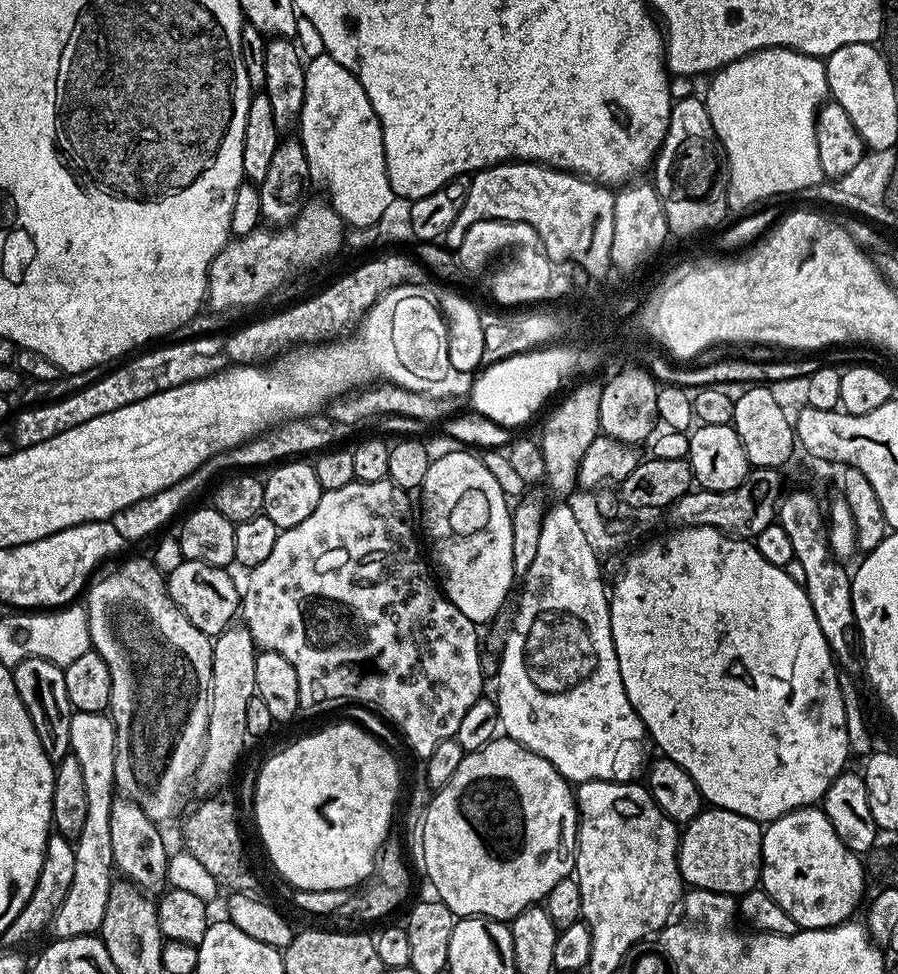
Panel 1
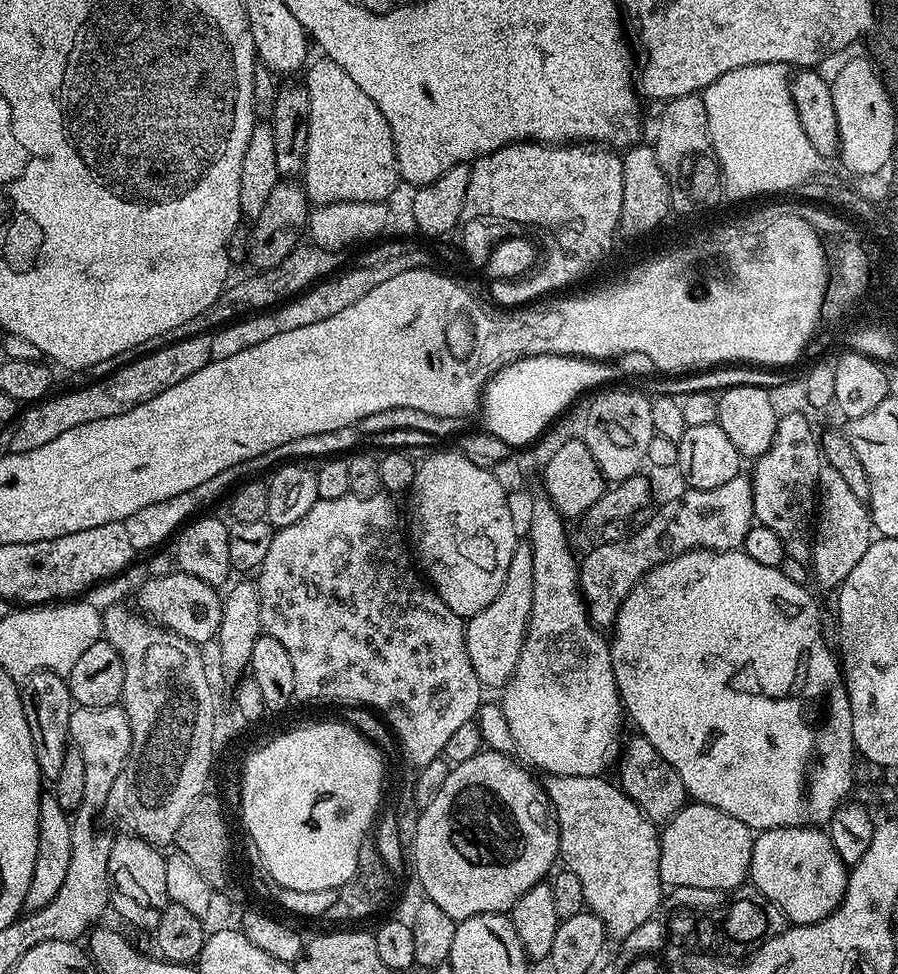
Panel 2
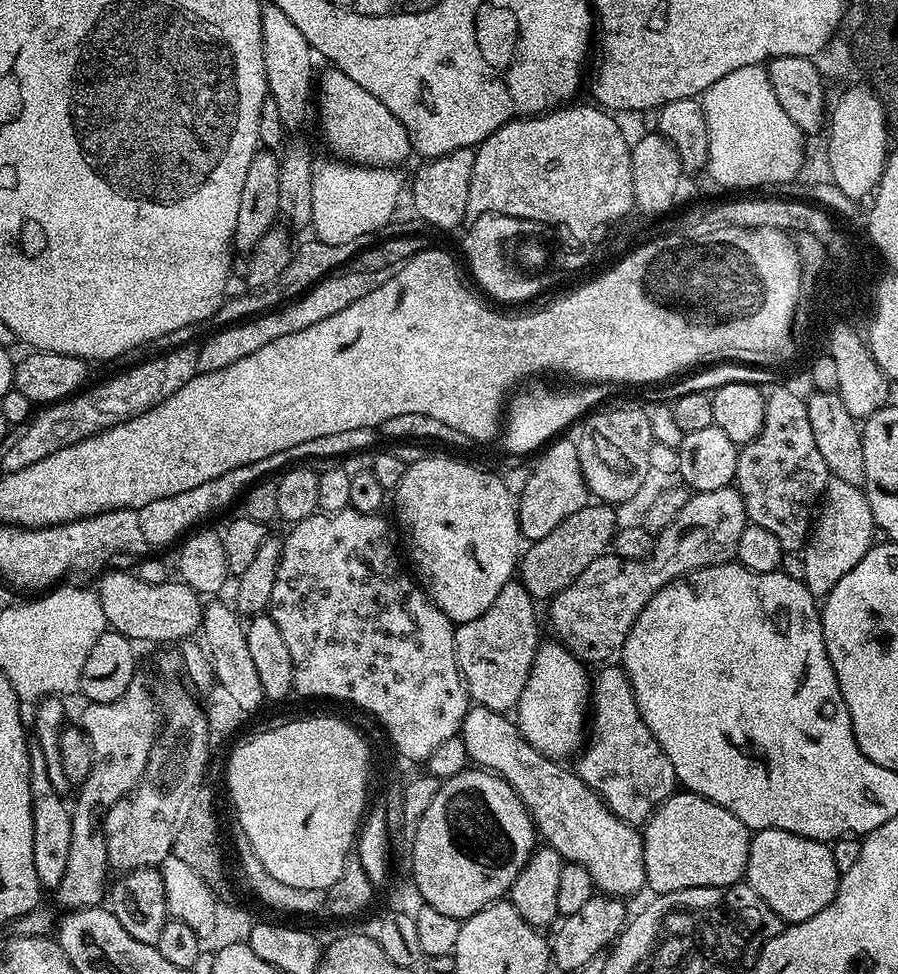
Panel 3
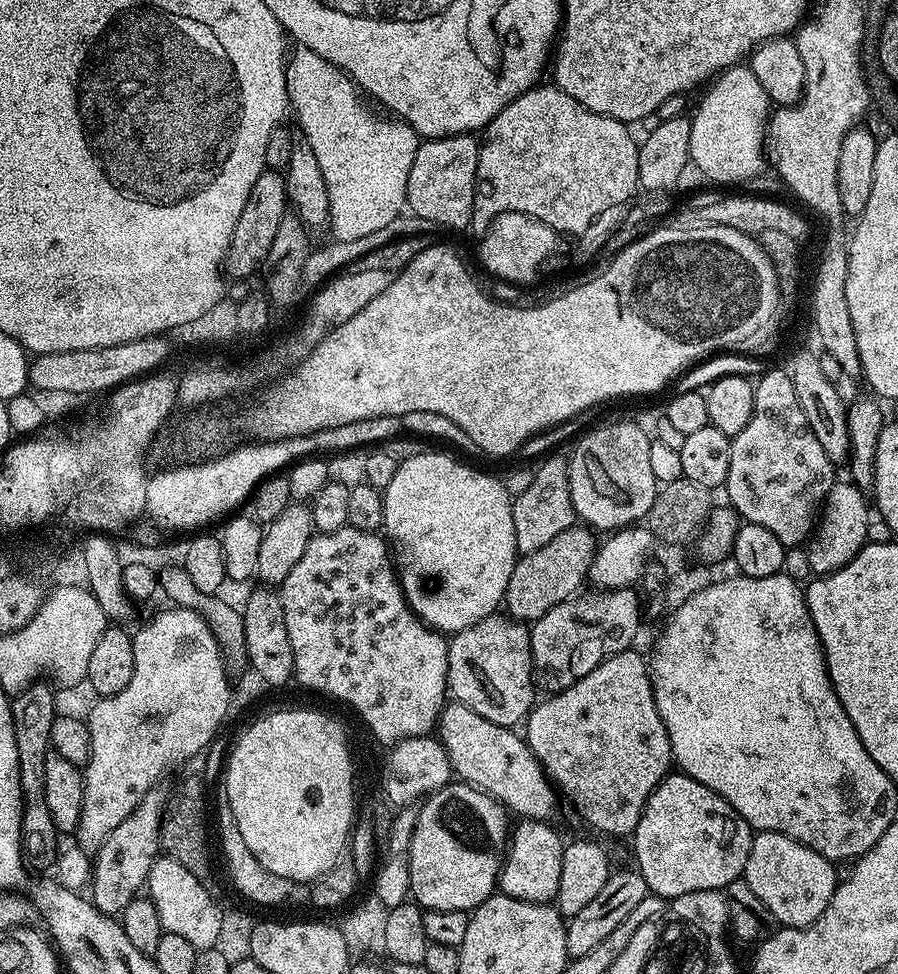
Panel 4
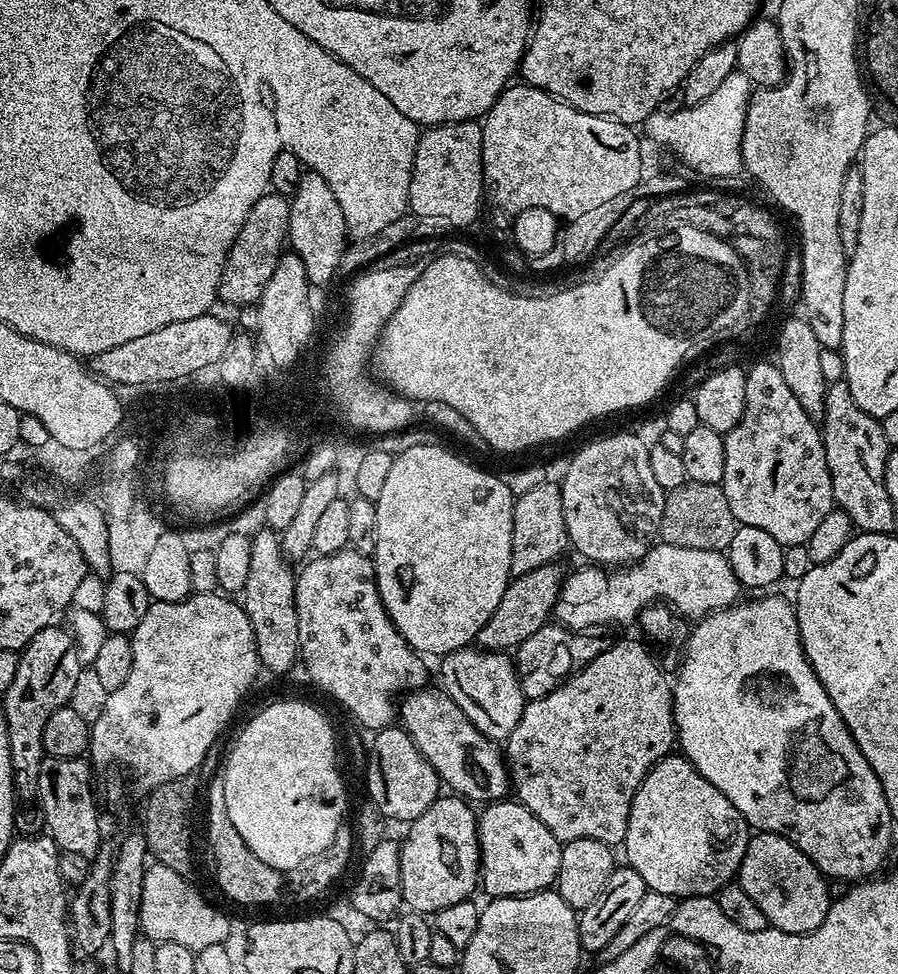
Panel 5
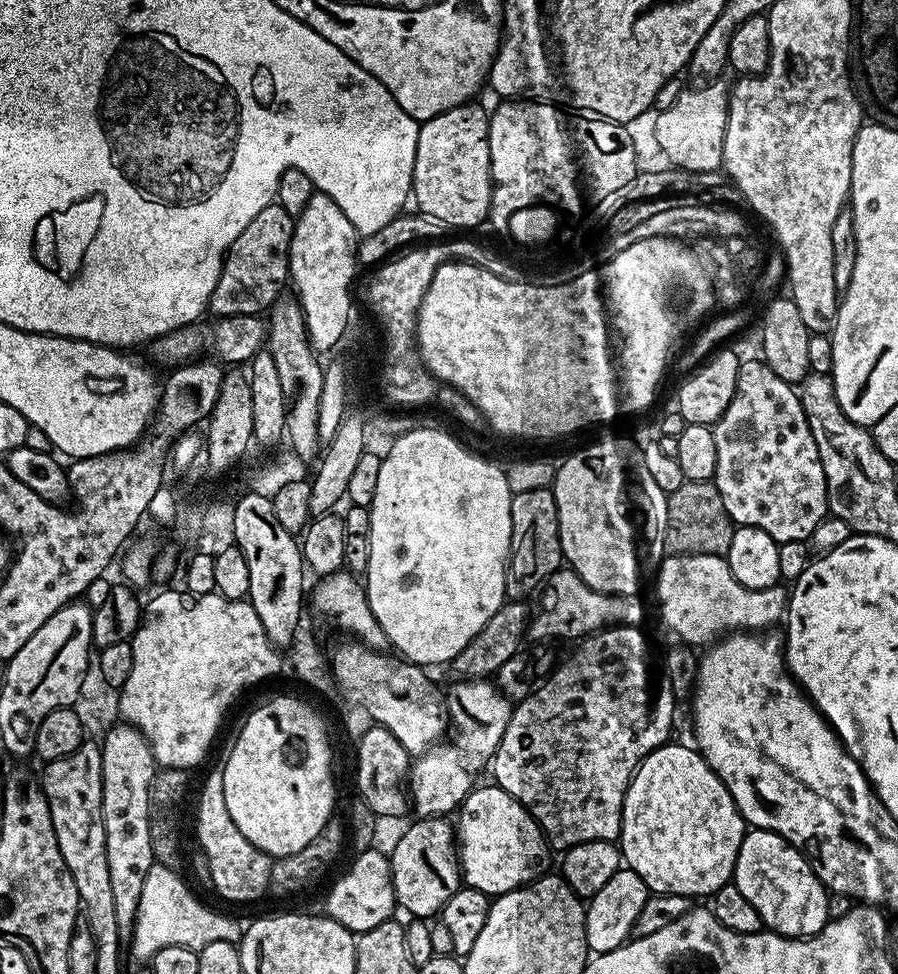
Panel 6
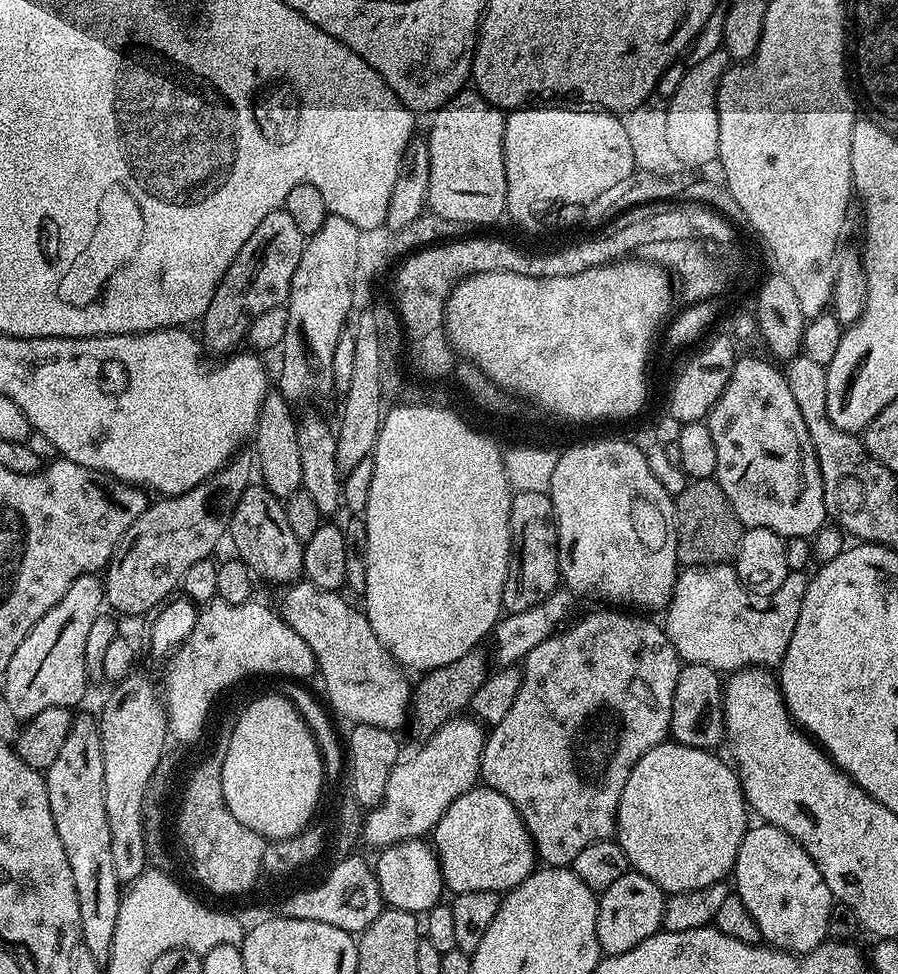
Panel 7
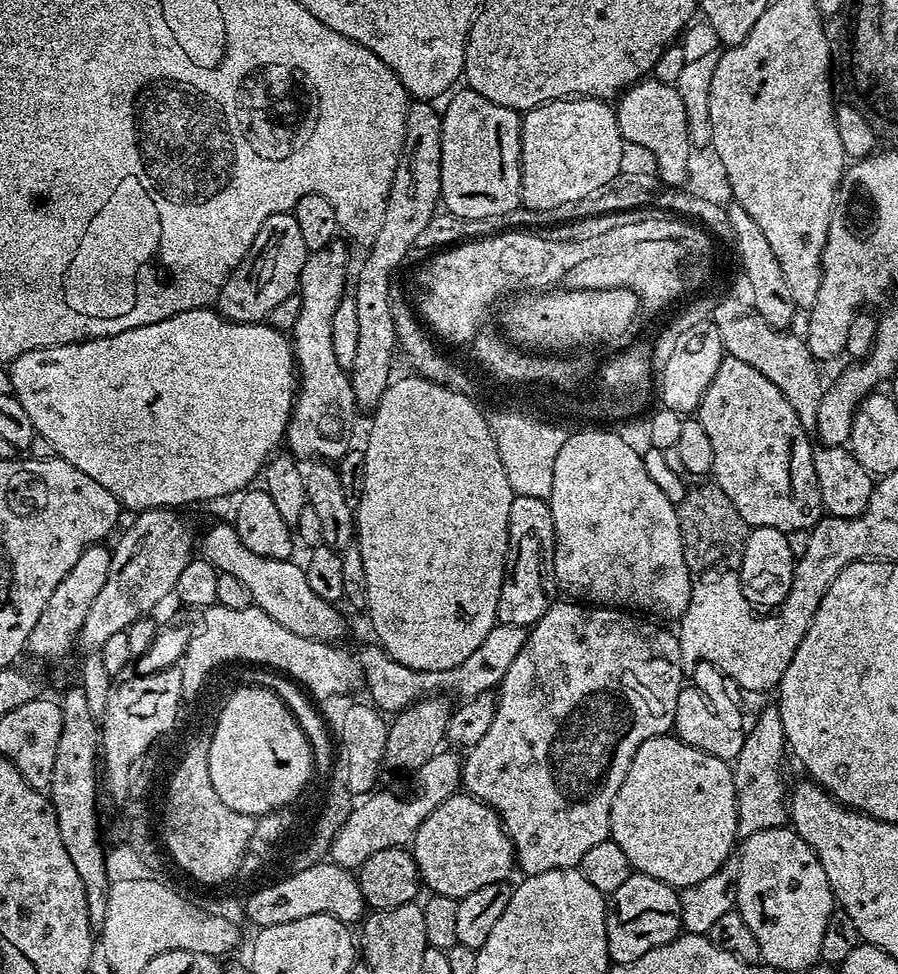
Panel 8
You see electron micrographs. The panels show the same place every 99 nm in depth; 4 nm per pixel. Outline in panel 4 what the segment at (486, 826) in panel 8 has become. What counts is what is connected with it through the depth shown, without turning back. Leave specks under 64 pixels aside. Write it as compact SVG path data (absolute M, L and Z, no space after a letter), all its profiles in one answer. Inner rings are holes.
M542 820L519 821L520 825L513 827L508 841L508 851L504 854L504 864L500 867L498 888L503 895L510 898L518 898L522 902L534 902L535 904L547 904L555 901L558 894L558 878L562 874L562 854L565 841L551 827L551 823Z

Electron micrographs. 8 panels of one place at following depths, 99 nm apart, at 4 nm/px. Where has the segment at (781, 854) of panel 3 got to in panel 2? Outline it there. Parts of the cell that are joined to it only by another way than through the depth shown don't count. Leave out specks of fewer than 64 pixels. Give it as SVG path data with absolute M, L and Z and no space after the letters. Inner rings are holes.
M816 826L771 828L752 842L750 883L786 914L793 925L817 924L844 901L849 865L838 858L827 831Z

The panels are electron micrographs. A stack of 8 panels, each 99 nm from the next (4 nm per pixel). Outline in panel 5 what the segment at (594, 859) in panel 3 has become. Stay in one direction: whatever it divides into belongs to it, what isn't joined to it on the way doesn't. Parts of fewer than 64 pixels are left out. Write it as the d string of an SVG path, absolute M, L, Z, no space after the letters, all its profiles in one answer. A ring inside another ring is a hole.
M425 686L409 691L398 704L399 723L455 795L472 802L505 799L510 792L510 773L501 745L480 733L459 708L458 702L436 688Z

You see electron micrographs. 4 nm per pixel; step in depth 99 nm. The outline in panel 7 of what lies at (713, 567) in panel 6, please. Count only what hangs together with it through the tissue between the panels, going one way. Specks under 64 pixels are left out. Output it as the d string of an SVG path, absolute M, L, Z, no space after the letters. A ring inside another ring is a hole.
M731 563L681 567L676 573L676 585L672 588L672 601L666 609L669 622L680 628L680 632L668 632L670 642L683 663L702 663L717 674L731 674L757 666L779 665L786 654L786 646L790 646L790 634L794 634L798 610L802 606L809 579L807 571L789 571L776 592L767 593L761 598L741 584Z

